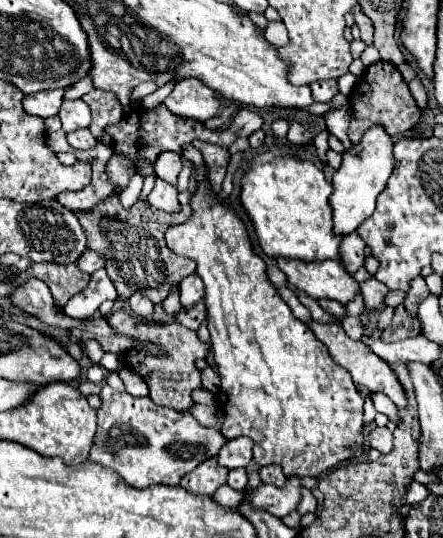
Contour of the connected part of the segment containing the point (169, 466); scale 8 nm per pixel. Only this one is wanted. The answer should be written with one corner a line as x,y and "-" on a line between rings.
103,384
99,398
97,434
89,460
113,468
133,488
147,488
151,484
179,486
183,476
201,462
217,456
227,442
219,430
201,426
189,412
157,406
147,396
133,398
127,392
117,392
109,384

